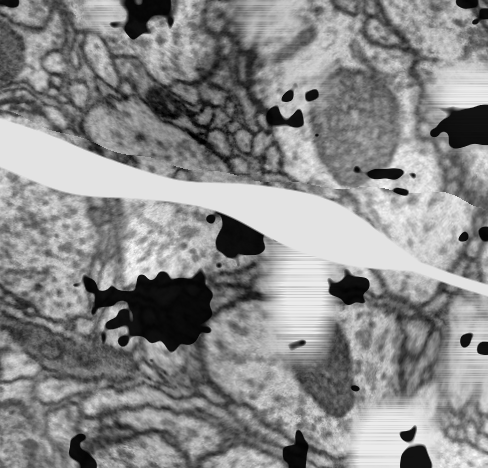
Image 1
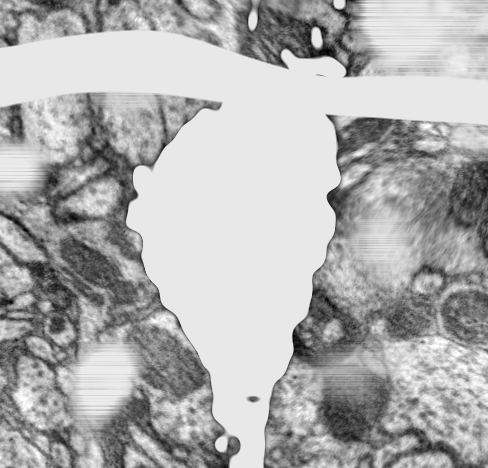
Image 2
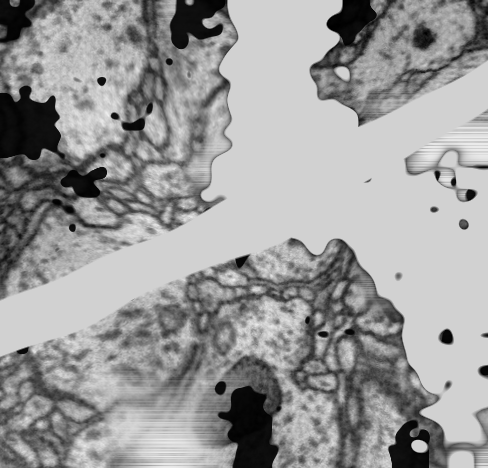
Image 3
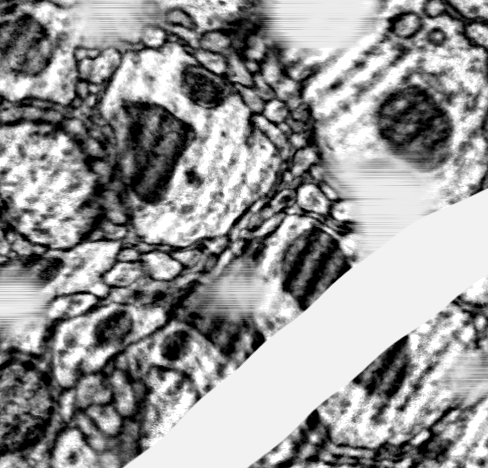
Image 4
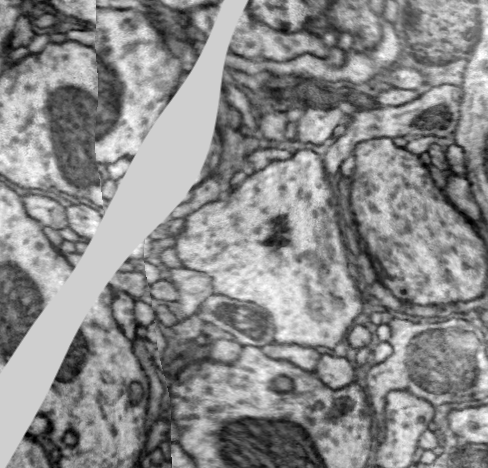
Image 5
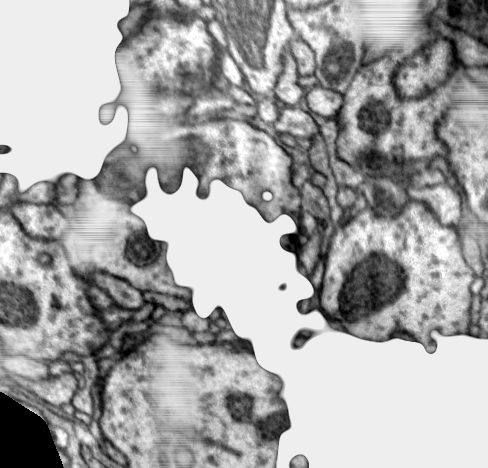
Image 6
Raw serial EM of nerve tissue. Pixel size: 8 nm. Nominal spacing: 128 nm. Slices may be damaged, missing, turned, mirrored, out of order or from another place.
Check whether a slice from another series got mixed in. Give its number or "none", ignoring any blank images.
2

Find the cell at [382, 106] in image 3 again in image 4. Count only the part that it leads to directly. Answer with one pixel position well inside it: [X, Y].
[33, 50]

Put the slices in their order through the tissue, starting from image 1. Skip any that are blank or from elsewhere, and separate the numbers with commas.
1, 5, 4, 6, 3

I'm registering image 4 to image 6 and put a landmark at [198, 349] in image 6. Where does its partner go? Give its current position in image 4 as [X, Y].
[308, 99]

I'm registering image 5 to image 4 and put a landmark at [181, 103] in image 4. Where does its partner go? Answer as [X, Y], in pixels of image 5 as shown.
[282, 300]

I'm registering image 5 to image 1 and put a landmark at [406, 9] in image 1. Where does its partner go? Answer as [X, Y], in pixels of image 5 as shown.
[23, 450]

